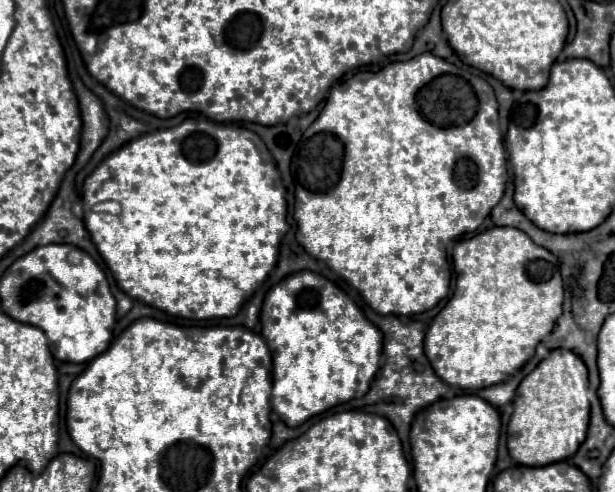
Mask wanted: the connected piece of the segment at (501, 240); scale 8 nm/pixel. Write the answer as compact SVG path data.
M495 226L469 240L461 240L453 250L455 258L455 292L447 306L433 318L425 334L425 354L435 374L449 386L463 390L479 390L507 380L533 354L537 344L547 336L561 316L563 280L557 258L537 246L525 232L509 226Z

